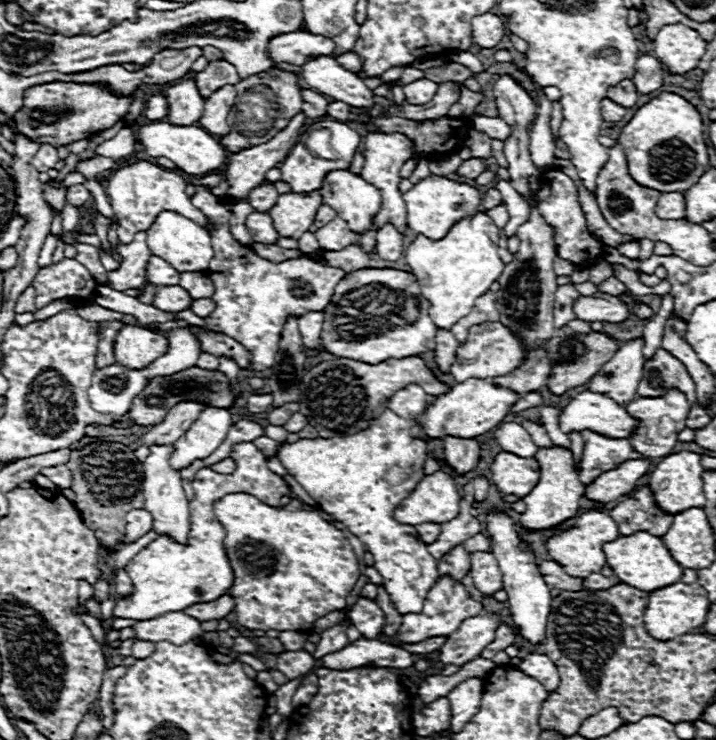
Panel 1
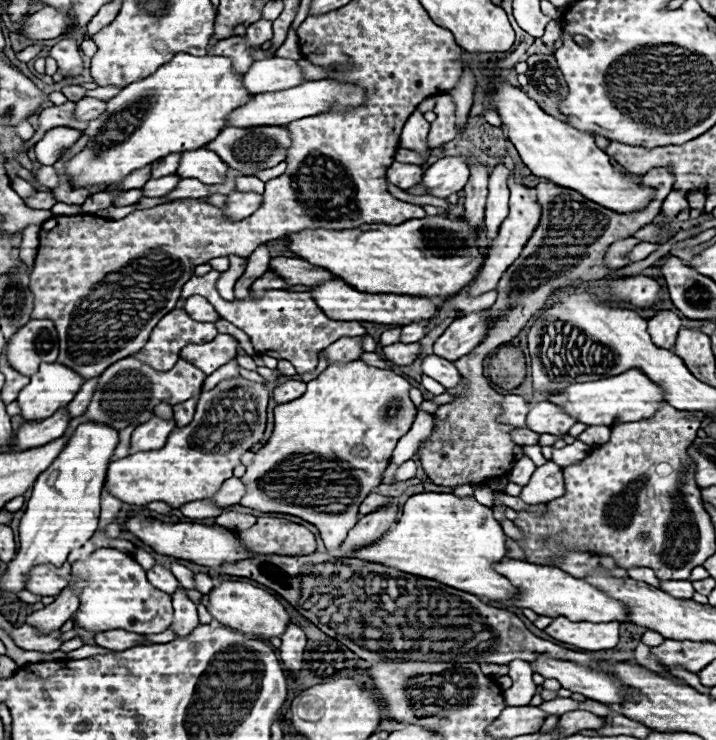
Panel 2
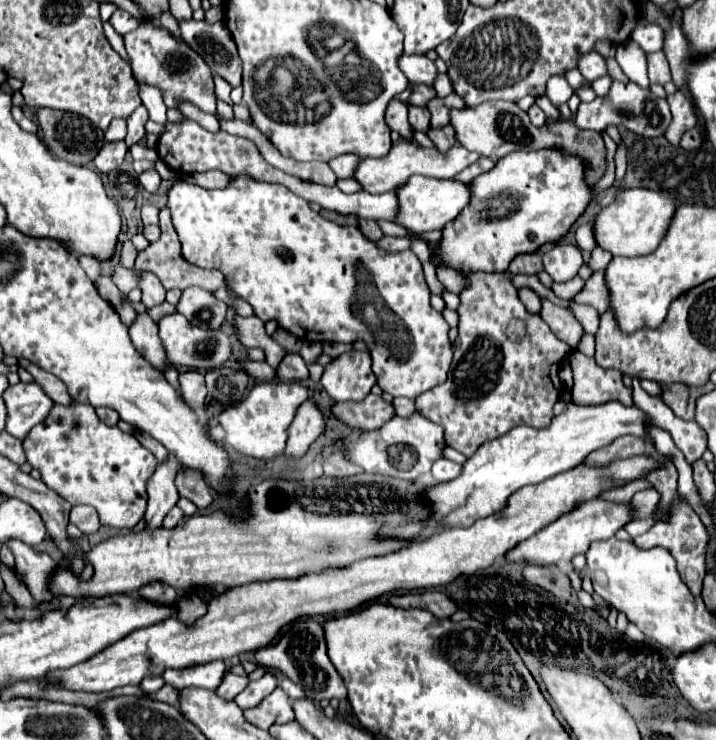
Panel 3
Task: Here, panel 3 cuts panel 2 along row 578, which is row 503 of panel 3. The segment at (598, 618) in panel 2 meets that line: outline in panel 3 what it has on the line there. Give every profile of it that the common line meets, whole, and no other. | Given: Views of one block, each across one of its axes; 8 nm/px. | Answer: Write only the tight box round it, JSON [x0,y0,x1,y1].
[50,456,662,692]

